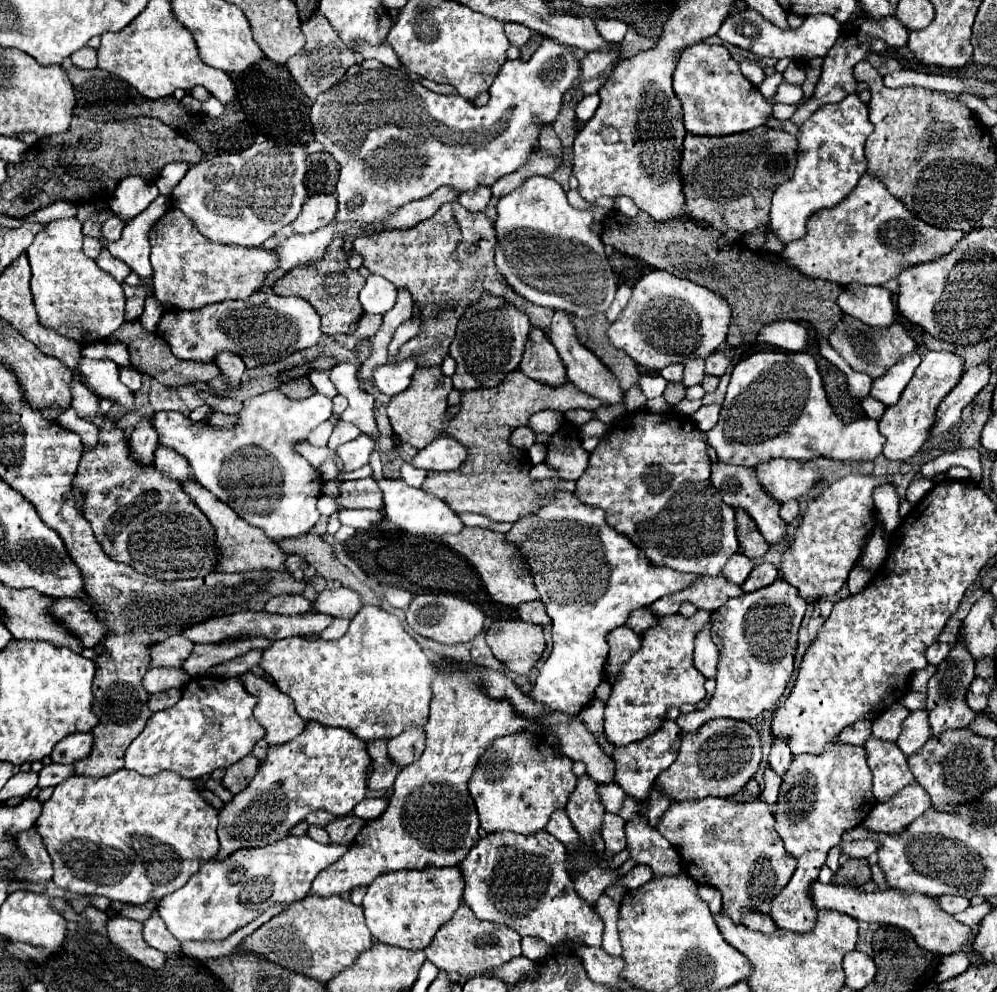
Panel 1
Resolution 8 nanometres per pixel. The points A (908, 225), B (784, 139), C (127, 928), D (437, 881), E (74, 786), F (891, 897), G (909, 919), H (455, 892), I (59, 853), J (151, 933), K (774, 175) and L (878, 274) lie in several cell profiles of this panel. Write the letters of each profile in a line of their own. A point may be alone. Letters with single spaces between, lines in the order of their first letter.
A L
B K
C
D H
E I
F G
J

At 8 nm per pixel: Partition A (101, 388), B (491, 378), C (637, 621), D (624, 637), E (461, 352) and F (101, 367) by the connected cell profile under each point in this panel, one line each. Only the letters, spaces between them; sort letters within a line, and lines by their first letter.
A F
B E
C
D

